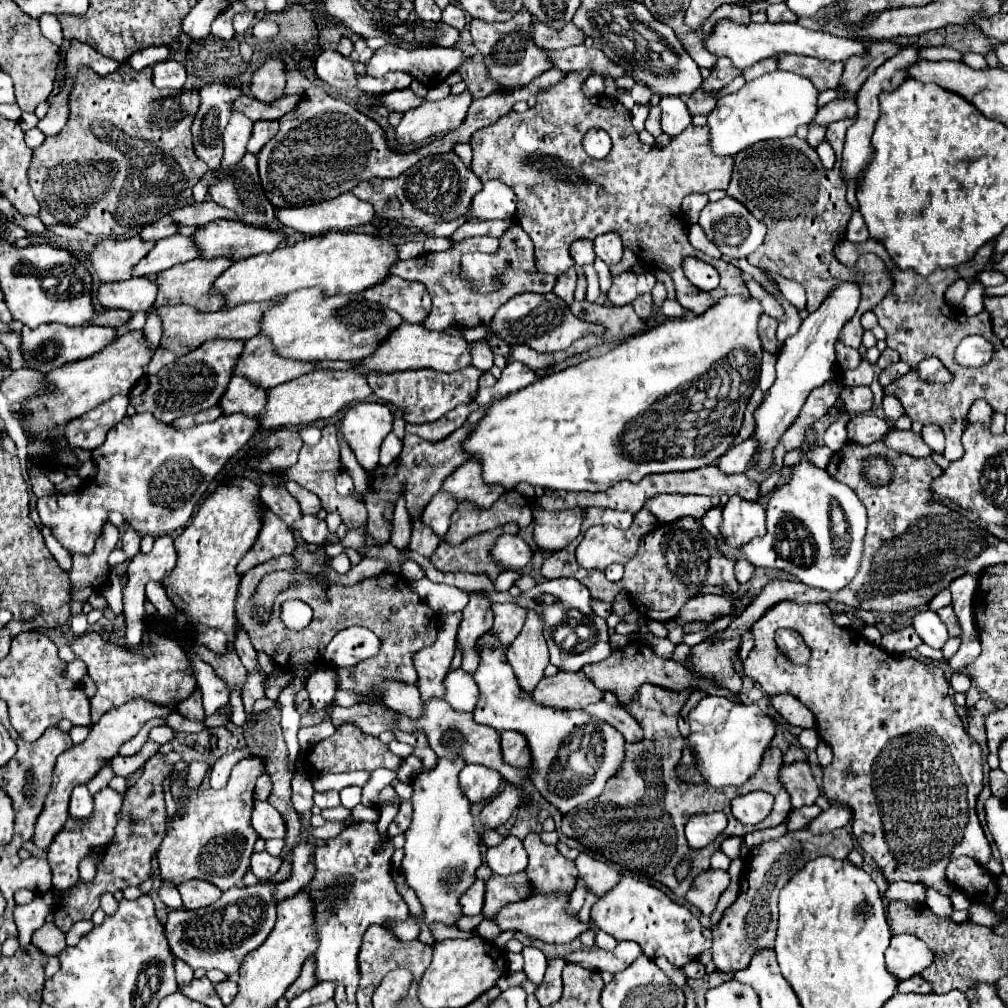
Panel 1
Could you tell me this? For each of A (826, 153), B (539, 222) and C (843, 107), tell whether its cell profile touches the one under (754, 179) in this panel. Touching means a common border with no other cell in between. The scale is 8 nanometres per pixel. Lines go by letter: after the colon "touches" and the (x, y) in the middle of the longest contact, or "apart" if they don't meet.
A: touches (834, 156)
B: touches (731, 173)
C: touches (840, 120)

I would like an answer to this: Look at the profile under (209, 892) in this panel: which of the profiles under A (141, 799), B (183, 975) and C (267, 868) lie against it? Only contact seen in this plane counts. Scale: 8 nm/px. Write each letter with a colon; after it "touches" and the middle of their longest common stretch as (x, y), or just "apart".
A: apart
B: apart
C: apart

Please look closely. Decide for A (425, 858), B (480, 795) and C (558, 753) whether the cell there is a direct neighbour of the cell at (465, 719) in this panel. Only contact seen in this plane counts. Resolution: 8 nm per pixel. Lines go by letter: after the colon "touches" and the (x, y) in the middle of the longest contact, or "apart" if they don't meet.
A: touches (454, 757)
B: touches (488, 767)
C: touches (483, 724)

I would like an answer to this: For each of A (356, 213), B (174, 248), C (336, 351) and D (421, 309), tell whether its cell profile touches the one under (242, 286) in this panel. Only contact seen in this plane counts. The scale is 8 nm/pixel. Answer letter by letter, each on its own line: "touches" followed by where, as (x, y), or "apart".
A: touches (333, 230)
B: apart
C: touches (321, 292)
D: touches (376, 284)

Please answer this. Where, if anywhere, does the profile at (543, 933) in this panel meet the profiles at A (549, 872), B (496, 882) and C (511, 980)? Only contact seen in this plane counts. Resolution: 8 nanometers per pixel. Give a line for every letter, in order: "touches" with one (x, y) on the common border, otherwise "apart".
A: touches (550, 893)
B: touches (509, 903)
C: apart

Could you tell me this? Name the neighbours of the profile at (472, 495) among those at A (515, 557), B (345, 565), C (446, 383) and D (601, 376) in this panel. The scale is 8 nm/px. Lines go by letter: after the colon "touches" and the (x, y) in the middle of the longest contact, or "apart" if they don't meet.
A: apart
B: apart
C: apart
D: touches (482, 478)

